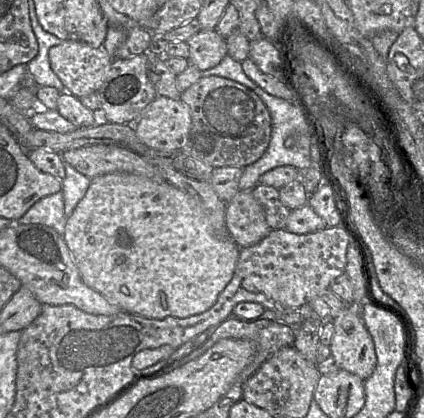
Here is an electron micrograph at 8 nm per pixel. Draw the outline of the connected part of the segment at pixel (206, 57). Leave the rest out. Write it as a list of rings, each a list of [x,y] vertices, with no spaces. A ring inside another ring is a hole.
[[[201,30],[187,40],[188,60],[200,71],[217,66],[228,55],[227,43],[219,33],[213,30]]]

